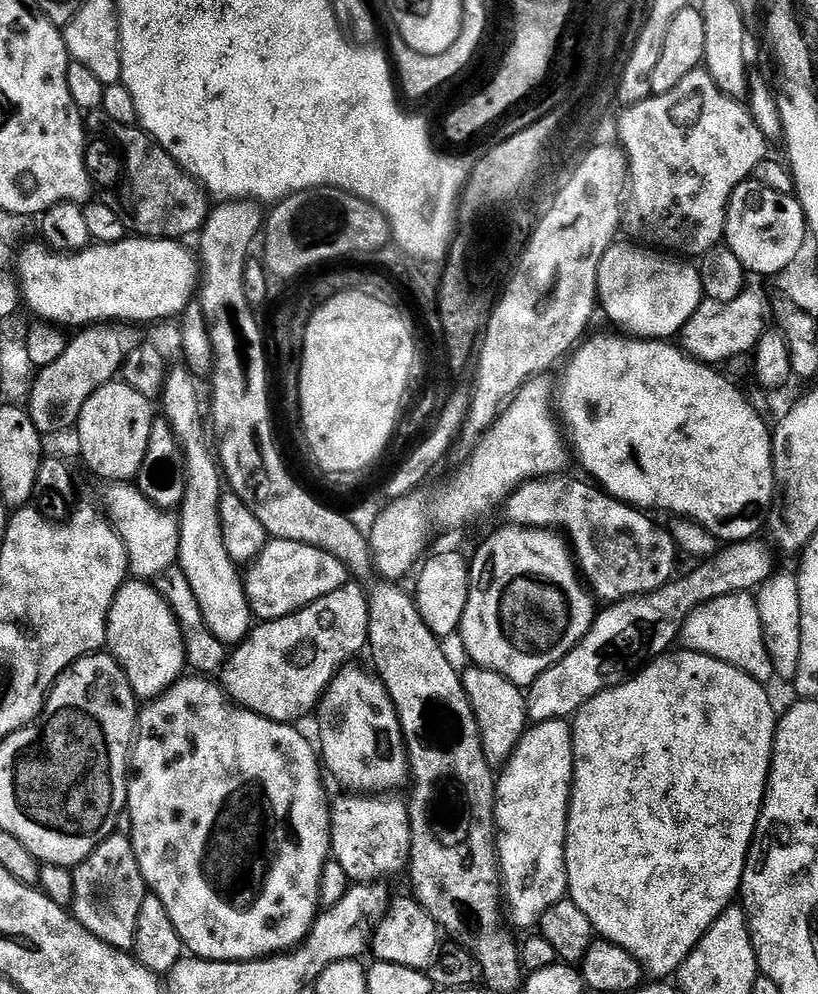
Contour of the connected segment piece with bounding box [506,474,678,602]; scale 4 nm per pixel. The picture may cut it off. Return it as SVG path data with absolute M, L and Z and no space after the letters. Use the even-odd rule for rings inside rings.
M561 474L532 480L517 488L506 501L507 523L521 528L563 530L577 565L601 601L647 596L673 583L677 575L678 545L667 527L659 528L647 511L614 499L587 479L567 480L566 477Z

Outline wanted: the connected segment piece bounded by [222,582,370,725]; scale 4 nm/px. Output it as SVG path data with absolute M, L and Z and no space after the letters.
M359 582L344 584L332 594L326 594L288 616L257 623L248 639L227 657L227 663L222 669L222 687L232 703L239 704L241 708L257 712L267 720L295 725L300 722L296 720L302 719L307 712L308 715L315 713L328 684L351 661L348 659L369 647L369 626L369 593L365 585Z

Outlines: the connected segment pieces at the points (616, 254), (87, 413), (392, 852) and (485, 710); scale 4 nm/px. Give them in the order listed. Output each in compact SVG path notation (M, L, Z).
M615 242L606 250L605 256L600 262L600 269L597 270L598 304L614 323L617 324L621 333L632 338L642 340L667 340L679 337L686 322L698 310L701 300L705 299L704 287L700 281L699 267L692 268L680 258L667 260L667 255L656 250L649 250L644 246L637 246L635 243L622 244Z
M123 382L104 384L82 406L75 435L80 435L80 452L88 468L107 482L132 482L137 479L139 468L146 456L154 419L153 401L142 398L138 390L130 390Z
M348 794L345 795L345 800L340 800L337 802L335 801L334 807L332 808L332 856L336 859L337 862L340 863L342 866L342 870L346 870L346 874L348 875L349 881L355 882L357 884L375 884L377 882L384 882L387 881L389 878L387 876L396 876L399 874L400 871L402 873L409 867L409 856L411 854L411 822L408 818L408 805L405 803L403 799L400 800L392 800L396 798L389 798L387 795L384 794Z
M475 666L469 667L469 672L463 673L462 679L464 682L464 689L472 703L472 709L476 715L478 722L478 730L482 734L482 750L486 754L486 762L493 770L503 769L508 760L516 752L516 747L519 746L520 740L524 733L530 727L528 718L528 697L525 689L519 684L515 684L513 680L509 680L507 676L503 676L501 672L495 672L493 668L477 668Z

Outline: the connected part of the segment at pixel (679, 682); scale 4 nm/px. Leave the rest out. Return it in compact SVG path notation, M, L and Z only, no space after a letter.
M687 650L673 651L671 654L656 657L655 660L645 663L644 667L639 669L631 678L625 679L623 684L617 688L607 688L605 692L599 692L592 700L581 706L580 711L574 717L572 724L572 741L574 742L574 762L576 768L572 772L572 802L568 805L568 833L566 834L566 870L568 871L568 896L590 918L593 929L603 939L608 940L611 944L622 946L638 962L644 965L644 971L652 978L668 978L668 975L679 973L680 966L690 953L694 946L709 934L708 927L711 929L715 925L716 919L737 899L744 883L744 867L748 864L748 852L752 848L752 839L758 826L760 811L764 809L764 798L768 795L768 775L772 769L772 743L776 737L776 726L778 723L778 712L772 709L772 700L768 697L769 689L765 685L759 684L750 674L722 662L718 658L710 658L706 654L689 652Z

